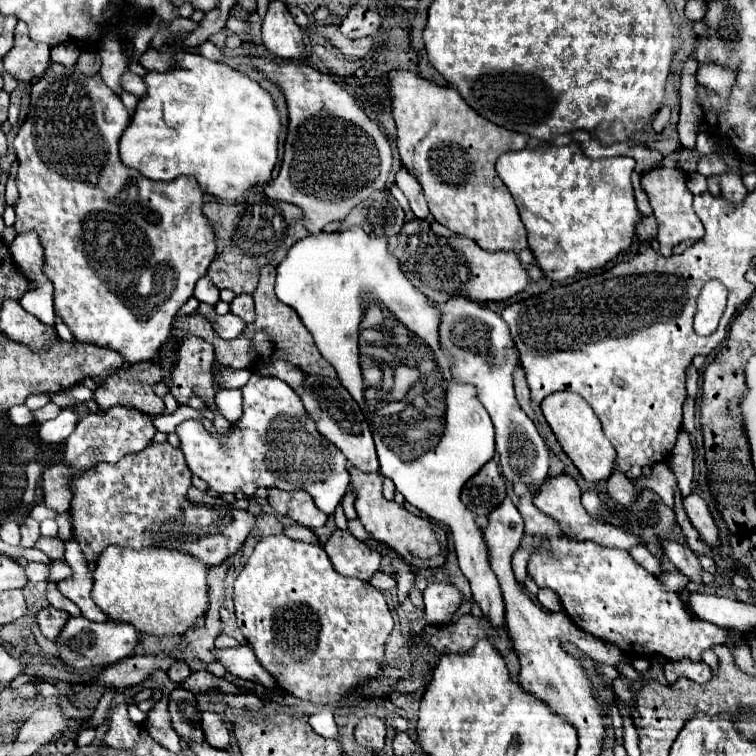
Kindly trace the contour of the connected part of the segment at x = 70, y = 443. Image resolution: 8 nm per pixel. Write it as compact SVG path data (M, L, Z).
M110 409L108 413L90 413L78 421L74 433L64 441L64 465L72 469L72 477L90 471L98 461L118 461L128 453L136 453L152 443L156 429L152 417L144 417L134 409Z

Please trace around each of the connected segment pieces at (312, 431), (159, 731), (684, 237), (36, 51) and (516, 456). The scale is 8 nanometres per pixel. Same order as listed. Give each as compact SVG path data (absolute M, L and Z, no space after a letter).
M252 373L250 381L240 389L242 391L242 417L230 425L226 433L208 433L198 419L188 419L176 427L176 435L180 437L180 449L186 453L186 463L194 475L206 481L210 491L216 493L238 493L242 491L246 497L252 497L258 487L280 487L284 491L304 489L312 495L318 509L332 515L344 493L348 491L348 461L332 445L324 439L312 419L308 417L306 409L300 405L300 397L280 379L276 377L260 377Z
M164 693L164 697L158 701L158 705L154 709L148 711L148 719L146 719L146 727L150 729L152 737L164 745L166 749L180 753L180 737L174 731L172 723L170 723L170 711L168 711L168 703L170 703L170 695Z
M658 167L642 175L642 189L648 195L648 201L654 209L654 217L658 221L658 243L660 243L660 253L664 257L668 257L678 243L688 241L688 239L696 241L704 237L704 227L698 221L692 207L694 195L688 191L686 183L688 183L688 173L678 167L672 167L672 169Z
M18 21L14 33L14 47L4 55L4 69L12 73L18 81L32 81L34 77L42 77L48 67L50 67L50 47L32 41L28 37L28 25L24 21Z
M450 299L438 305L438 309L442 311L440 341L454 357L454 379L478 387L478 397L496 429L496 451L500 453L504 477L510 483L520 481L532 487L548 473L548 449L514 395L514 371L520 367L520 357L508 325L498 313L468 299Z

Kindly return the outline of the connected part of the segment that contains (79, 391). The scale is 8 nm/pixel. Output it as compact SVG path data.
M74 385L72 389L68 389L68 395L74 397L76 401L90 401L94 397L94 393L84 385Z

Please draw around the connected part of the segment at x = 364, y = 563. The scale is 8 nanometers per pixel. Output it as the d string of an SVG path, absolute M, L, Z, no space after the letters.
M334 531L324 545L334 567L342 575L358 577L368 581L380 567L380 555L368 549L366 543L360 543L356 537L344 531Z

